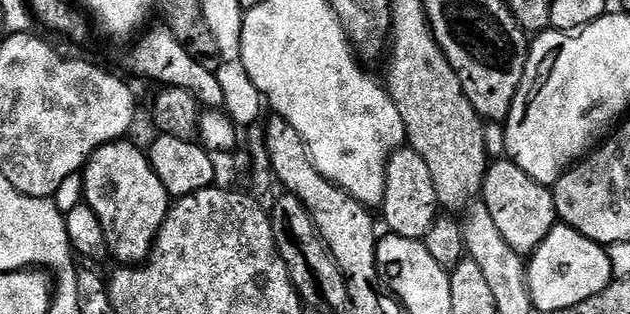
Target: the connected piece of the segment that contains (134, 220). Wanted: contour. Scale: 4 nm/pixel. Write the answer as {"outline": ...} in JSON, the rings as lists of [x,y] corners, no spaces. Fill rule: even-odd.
{"outline":[[[126,139],[101,146],[81,169],[83,198],[97,214],[108,245],[115,248],[118,263],[138,266],[148,259],[161,226],[167,220],[169,197],[153,170],[148,153]]]}

